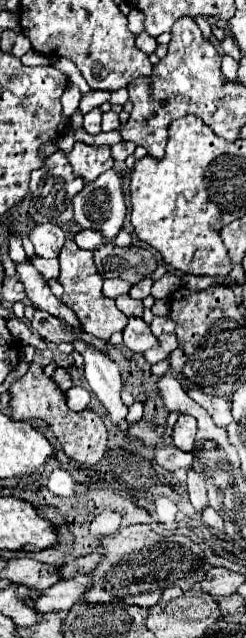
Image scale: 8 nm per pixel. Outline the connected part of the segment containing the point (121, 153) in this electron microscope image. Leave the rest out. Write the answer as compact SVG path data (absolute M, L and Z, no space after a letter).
M119 142L119 144L113 144L113 146L111 146L111 150L113 150L113 158L125 162L125 158L131 156L131 154L135 152L135 148L137 148L137 146L135 146L133 142Z

